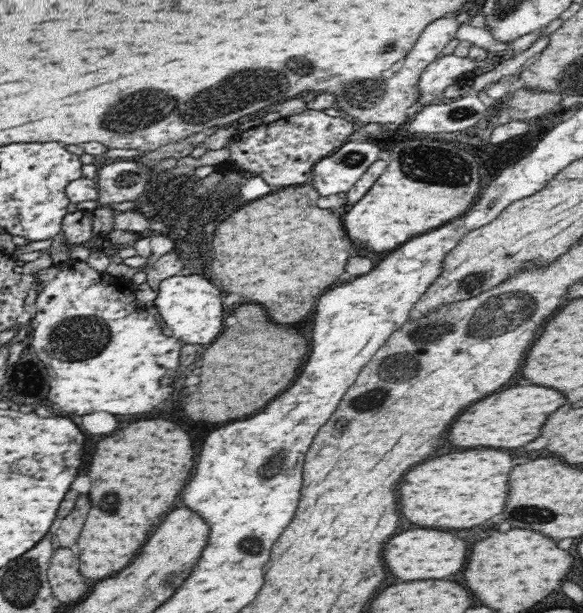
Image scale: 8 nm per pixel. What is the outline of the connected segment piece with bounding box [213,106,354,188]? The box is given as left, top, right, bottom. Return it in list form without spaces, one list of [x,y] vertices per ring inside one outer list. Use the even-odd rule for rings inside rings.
[[[312,106],[300,114],[280,117],[276,122],[261,124],[244,130],[228,140],[224,149],[228,156],[224,162],[214,164],[214,172],[222,175],[238,171],[252,173],[270,184],[270,186],[292,186],[302,184],[312,178],[312,170],[316,162],[330,156],[341,145],[348,142],[348,136],[354,133],[349,118],[344,116],[332,117],[324,111],[316,111]]]

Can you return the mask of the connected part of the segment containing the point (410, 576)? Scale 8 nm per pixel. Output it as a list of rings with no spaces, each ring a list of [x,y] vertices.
[[[416,528],[402,532],[398,536],[392,536],[388,544],[384,544],[384,564],[388,566],[390,574],[404,580],[440,580],[450,574],[456,574],[464,568],[466,556],[468,556],[468,546],[464,540],[456,538],[450,532],[442,530],[426,530],[426,528]]]

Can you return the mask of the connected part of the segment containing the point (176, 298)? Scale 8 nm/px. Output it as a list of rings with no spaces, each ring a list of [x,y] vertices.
[[[198,274],[170,276],[170,278],[162,280],[158,286],[157,297],[153,305],[158,310],[168,329],[172,330],[172,337],[176,336],[182,342],[188,342],[188,344],[210,344],[222,332],[222,318],[224,318],[222,316],[224,314],[222,294],[212,282],[208,282],[206,278],[202,278]]]

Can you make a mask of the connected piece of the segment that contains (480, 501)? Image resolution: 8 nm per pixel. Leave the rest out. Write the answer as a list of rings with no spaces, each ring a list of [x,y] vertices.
[[[464,450],[428,460],[400,480],[400,512],[416,526],[472,528],[500,514],[506,506],[510,470],[512,458],[502,450]]]

